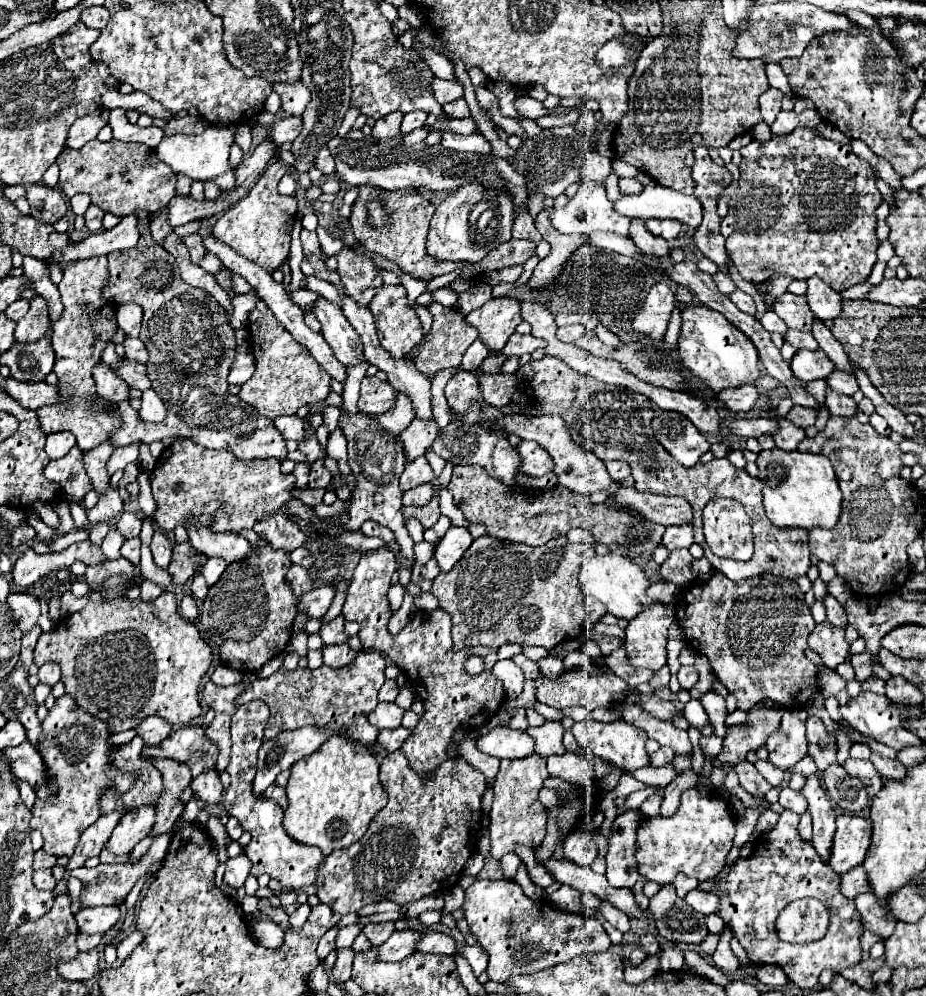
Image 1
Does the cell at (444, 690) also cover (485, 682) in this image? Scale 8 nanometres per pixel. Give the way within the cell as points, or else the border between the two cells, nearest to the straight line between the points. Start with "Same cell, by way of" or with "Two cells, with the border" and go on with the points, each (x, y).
Same cell, by way of (475, 685)

